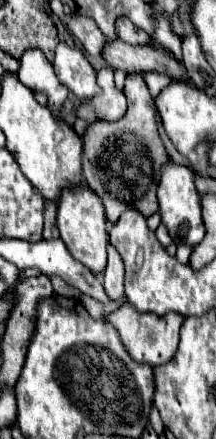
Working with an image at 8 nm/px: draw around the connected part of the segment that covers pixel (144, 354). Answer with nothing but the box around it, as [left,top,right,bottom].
[78,292,184,366]

